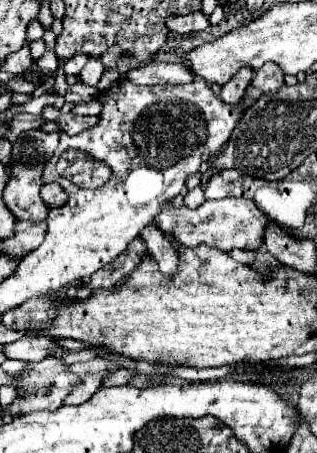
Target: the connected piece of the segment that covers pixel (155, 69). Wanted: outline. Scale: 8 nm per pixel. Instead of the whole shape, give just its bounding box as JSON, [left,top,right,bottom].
[128,63,196,85]

